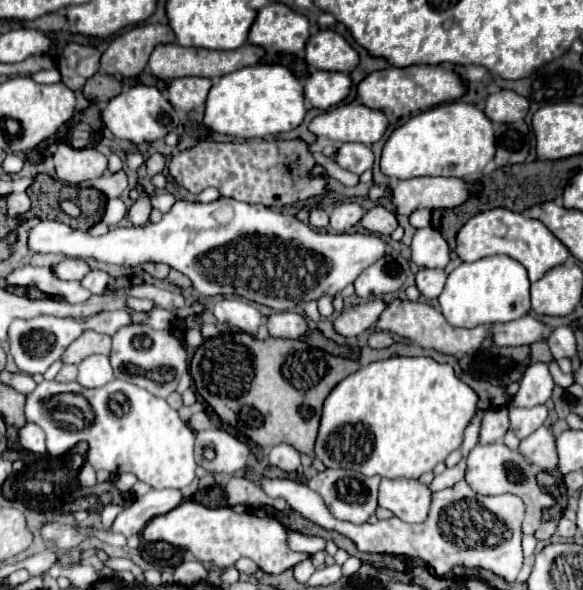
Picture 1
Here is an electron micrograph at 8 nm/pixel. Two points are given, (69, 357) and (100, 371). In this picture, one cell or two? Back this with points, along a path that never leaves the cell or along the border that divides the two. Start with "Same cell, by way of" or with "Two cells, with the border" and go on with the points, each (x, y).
Two cells, with the border (78, 365), (85, 358), (88, 358), (92, 355), (105, 355), (110, 357)

